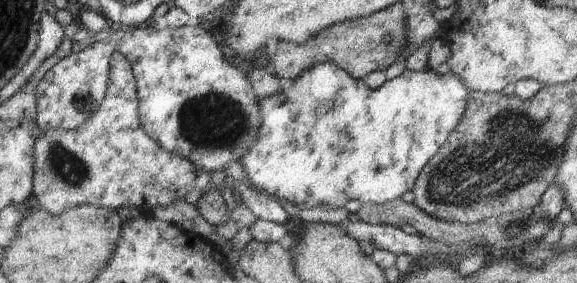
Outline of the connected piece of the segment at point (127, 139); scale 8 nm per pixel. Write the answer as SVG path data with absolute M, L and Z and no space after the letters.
M119 53L110 58L106 94L95 114L72 131L57 127L42 131L33 145L33 154L32 194L37 199L38 207L53 215L79 205L95 205L113 210L125 205L139 208L141 204L147 204L149 208L167 207L176 200L184 200L185 194L194 187L195 178L200 172L190 160L161 148L158 142L145 134L138 117L136 80L129 61Z

